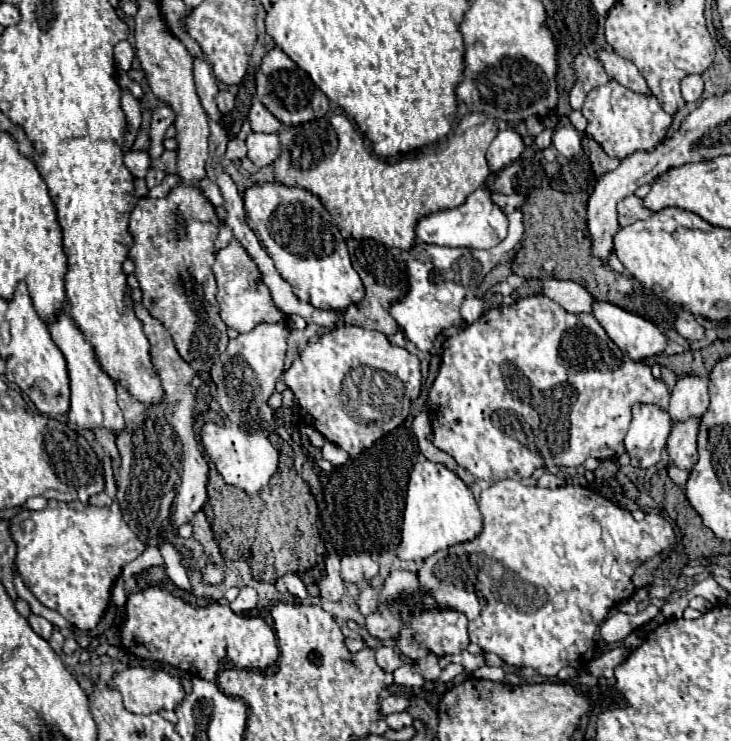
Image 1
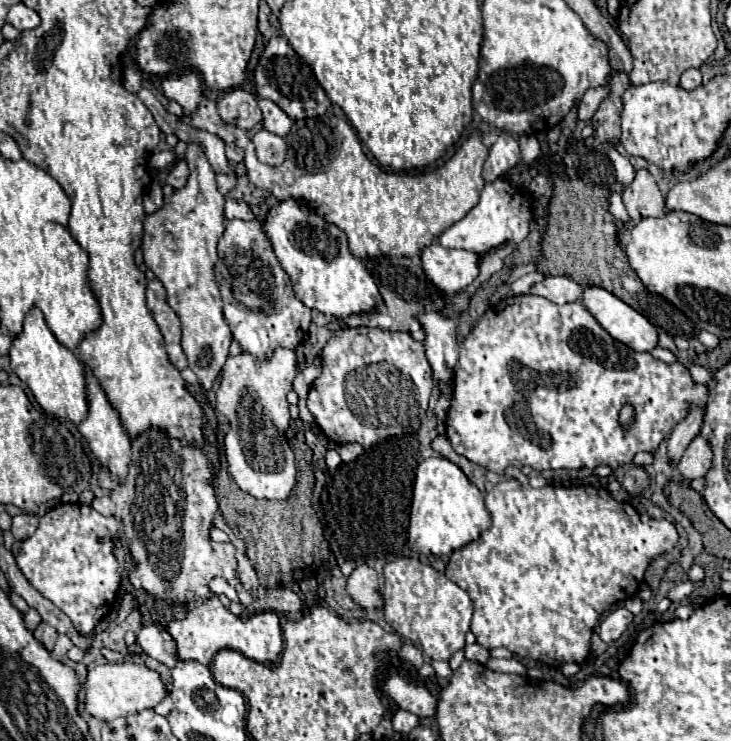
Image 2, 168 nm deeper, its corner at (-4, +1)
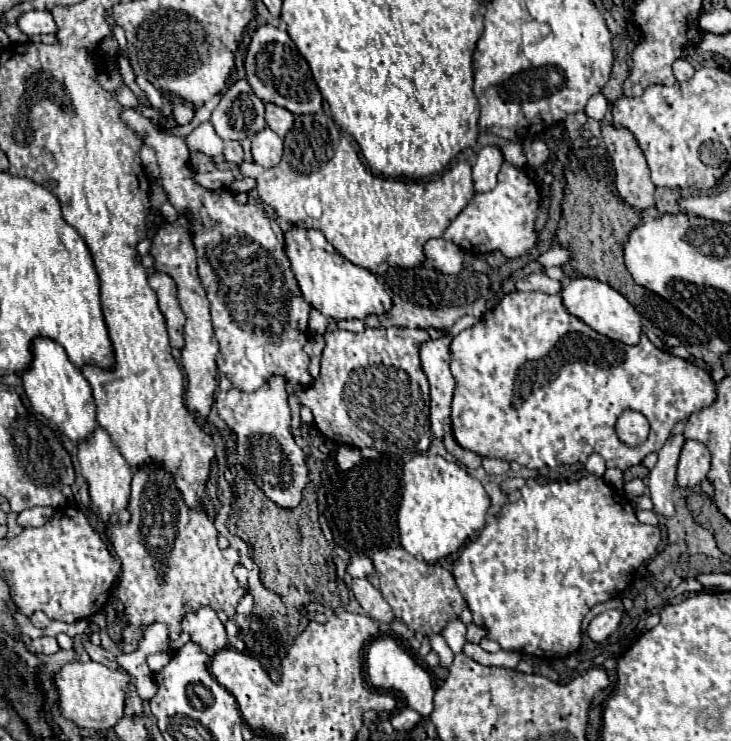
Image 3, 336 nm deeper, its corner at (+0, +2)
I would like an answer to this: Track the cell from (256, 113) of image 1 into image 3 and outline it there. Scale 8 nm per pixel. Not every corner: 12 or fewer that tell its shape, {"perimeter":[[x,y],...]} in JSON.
{"perimeter":[[268,103],[266,123],[284,137],[294,123],[294,115],[284,107]]}

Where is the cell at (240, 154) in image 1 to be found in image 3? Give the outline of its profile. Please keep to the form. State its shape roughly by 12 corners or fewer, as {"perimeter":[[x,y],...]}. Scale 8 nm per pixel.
{"perimeter":[[224,141],[226,161],[240,165],[244,161],[238,141]]}

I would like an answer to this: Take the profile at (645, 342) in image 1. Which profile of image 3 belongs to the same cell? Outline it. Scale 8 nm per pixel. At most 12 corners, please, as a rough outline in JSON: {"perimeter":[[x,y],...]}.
{"perimeter":[[574,277],[562,305],[600,335],[636,345],[640,315],[608,283]]}

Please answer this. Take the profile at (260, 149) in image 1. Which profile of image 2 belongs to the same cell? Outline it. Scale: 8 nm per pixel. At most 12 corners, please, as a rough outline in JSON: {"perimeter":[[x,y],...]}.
{"perimeter":[[268,130],[252,142],[260,162],[280,166],[286,158],[284,138]]}

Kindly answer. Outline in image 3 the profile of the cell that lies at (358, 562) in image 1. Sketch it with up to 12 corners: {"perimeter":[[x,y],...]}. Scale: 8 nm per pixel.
{"perimeter":[[352,579],[358,603],[372,619],[392,623],[394,613],[368,579]]}

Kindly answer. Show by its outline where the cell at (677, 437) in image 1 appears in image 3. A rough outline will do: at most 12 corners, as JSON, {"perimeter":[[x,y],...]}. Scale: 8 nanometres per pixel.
{"perimeter":[[686,441],[676,483],[696,487],[710,471],[710,451]]}

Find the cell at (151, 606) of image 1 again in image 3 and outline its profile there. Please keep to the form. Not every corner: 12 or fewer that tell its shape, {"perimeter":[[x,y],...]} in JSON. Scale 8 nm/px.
{"perimeter":[[198,609],[182,631],[210,655],[228,647],[226,629],[214,609]]}

